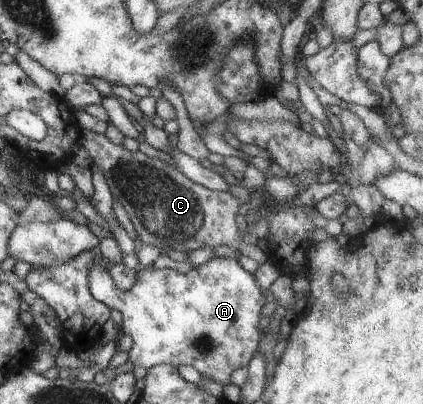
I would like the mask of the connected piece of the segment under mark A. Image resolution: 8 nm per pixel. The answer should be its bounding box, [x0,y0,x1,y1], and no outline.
[88,257,266,385]

